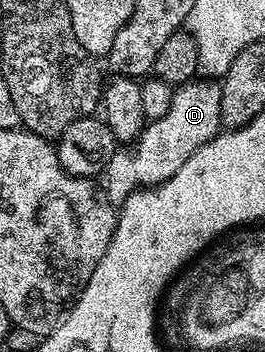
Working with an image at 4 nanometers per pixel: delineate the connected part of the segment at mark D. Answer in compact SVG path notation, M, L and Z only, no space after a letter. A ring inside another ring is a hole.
M196 78L181 84L173 91L170 110L166 110L162 118L151 121L145 127L144 133L138 137L131 150L117 151L116 164L112 164L112 176L120 180L120 188L130 188L132 191L163 184L175 172L182 170L190 154L213 140L221 128L219 83ZM132 150L133 152L128 152Z

